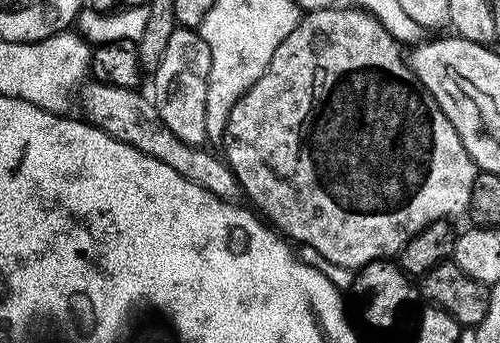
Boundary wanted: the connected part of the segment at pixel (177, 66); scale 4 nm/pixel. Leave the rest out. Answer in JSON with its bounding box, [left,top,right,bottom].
[153,28,210,147]

